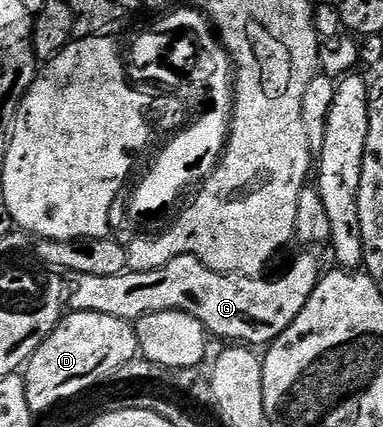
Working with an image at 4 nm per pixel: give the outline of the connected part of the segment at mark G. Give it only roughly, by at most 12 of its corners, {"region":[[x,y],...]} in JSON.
{"region":[[192,255],[65,287],[71,311],[197,317],[212,336],[269,345],[305,309],[319,259],[276,279]]}

